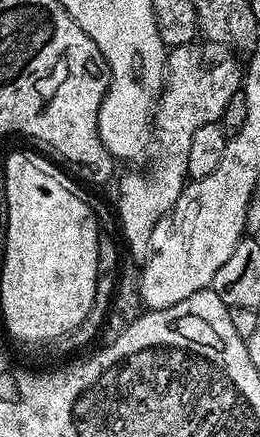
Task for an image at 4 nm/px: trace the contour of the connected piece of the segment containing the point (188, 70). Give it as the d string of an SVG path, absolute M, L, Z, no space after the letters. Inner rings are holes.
M194 40L183 44L182 46L174 46L168 51L165 59L165 89L161 91L161 99L157 102L157 113L153 115L153 132L152 137L155 139L155 150L157 146L157 159L153 162L153 167L150 168L146 174L125 174L121 178L121 195L117 198L117 214L121 217L121 230L125 233L125 242L129 245L131 253L137 257L137 260L144 259L149 252L149 241L151 240L151 232L155 228L155 224L159 224L161 218L166 217L172 211L174 204L179 200L182 190L187 185L189 173L187 172L187 152L191 149L191 136L195 136L195 132L203 124L208 122L220 122L223 112L227 108L227 104L231 101L231 96L235 96L242 89L243 86L243 66L237 63L238 55L234 51L228 50L226 46L220 46L214 42L205 42Z

